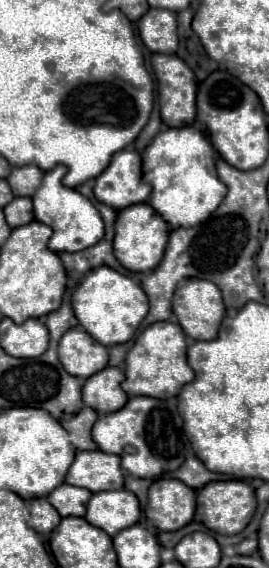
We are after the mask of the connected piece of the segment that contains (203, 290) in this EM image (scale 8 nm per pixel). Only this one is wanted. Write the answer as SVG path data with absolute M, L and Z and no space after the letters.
M190 278L176 288L172 308L184 332L194 340L214 340L226 310L220 288L200 278Z

